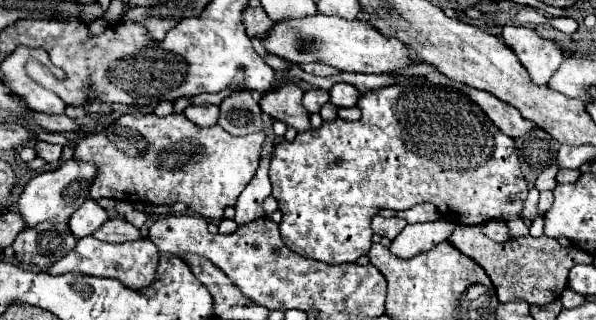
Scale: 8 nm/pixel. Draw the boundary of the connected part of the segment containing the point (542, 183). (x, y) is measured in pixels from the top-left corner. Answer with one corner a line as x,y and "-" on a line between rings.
554,162
548,169
543,170
535,181
535,187
541,192
554,190
557,186
556,175
559,171
557,162

